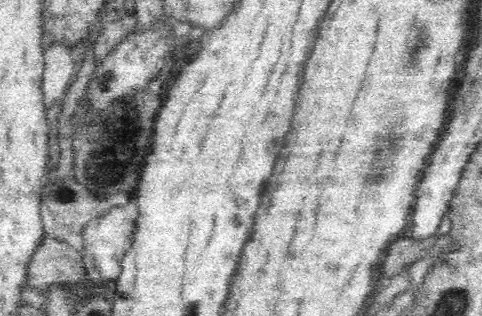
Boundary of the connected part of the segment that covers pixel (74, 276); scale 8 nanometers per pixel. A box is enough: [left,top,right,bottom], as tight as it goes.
[25,231,87,295]

